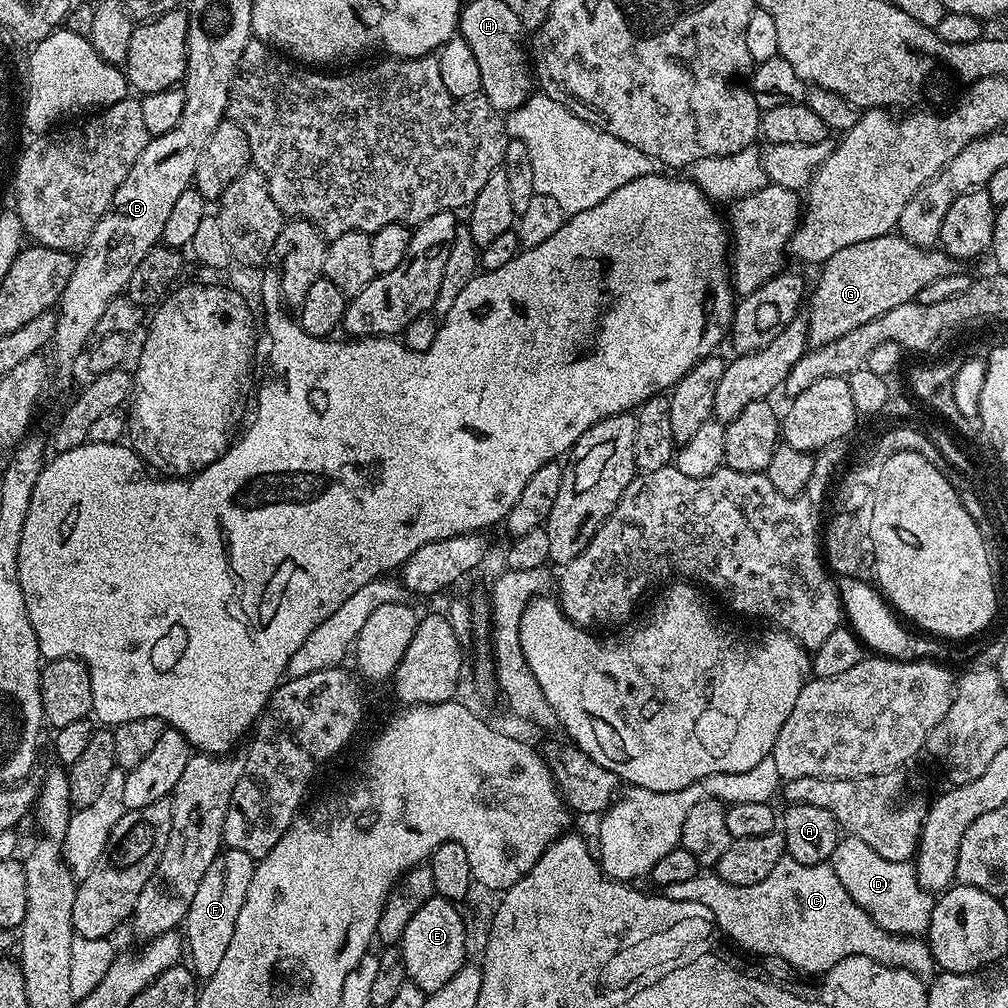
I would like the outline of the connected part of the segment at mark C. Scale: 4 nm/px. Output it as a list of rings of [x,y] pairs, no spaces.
[[[785,854],[778,866],[774,866],[774,870],[770,870],[770,874],[762,878],[762,882],[754,882],[754,886],[730,886],[730,882],[726,882],[721,876],[701,874],[690,878],[690,882],[674,882],[666,889],[666,895],[672,900],[682,902],[702,902],[702,906],[706,906],[706,910],[714,914],[721,933],[733,945],[741,944],[746,951],[757,952],[760,956],[777,956],[800,972],[823,974],[829,972],[838,962],[842,962],[842,958],[851,956],[874,958],[876,962],[882,962],[891,968],[910,970],[921,978],[931,977],[936,968],[936,959],[932,957],[932,951],[923,939],[892,935],[880,928],[870,914],[860,908],[847,893],[846,887],[842,886],[828,862],[803,864]]]

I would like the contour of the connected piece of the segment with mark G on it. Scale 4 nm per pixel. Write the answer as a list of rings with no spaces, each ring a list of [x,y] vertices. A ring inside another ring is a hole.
[[[889,234],[870,238],[866,242],[854,242],[854,246],[846,246],[838,250],[819,269],[820,277],[816,280],[816,289],[811,289],[810,299],[806,304],[806,319],[808,321],[808,342],[811,347],[820,348],[826,342],[834,342],[834,338],[842,338],[842,334],[850,334],[850,330],[858,330],[870,318],[878,318],[886,314],[886,310],[894,310],[894,306],[902,306],[906,302],[919,297],[922,286],[930,286],[940,276],[949,276],[957,271],[957,261],[953,260],[943,250],[935,247],[919,248],[899,234]]]

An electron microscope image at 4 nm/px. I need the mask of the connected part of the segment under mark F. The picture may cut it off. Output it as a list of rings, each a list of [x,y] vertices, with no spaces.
[[[225,847],[214,858],[198,886],[190,910],[184,923],[186,950],[191,958],[190,966],[199,979],[205,980],[218,970],[230,938],[234,934],[234,925],[238,922],[238,913],[242,911],[242,902],[246,902],[246,890],[250,890],[250,878],[254,878],[257,861],[243,850]]]

